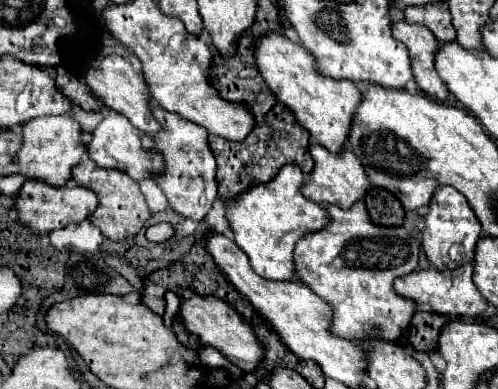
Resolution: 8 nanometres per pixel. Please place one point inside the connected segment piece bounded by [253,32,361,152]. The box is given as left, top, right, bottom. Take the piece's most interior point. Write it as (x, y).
(325, 107)

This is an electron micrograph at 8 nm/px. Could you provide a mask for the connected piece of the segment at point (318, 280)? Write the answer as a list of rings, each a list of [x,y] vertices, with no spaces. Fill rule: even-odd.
[[[363,200],[355,202],[347,210],[343,210],[335,204],[323,204],[323,208],[329,214],[327,226],[317,232],[309,232],[307,236],[299,238],[299,242],[295,244],[295,252],[293,252],[295,276],[305,286],[309,286],[319,298],[323,298],[327,304],[331,304],[331,308],[333,308],[331,334],[335,334],[339,338],[347,338],[347,340],[359,340],[359,338],[367,338],[367,334],[373,326],[379,326],[381,336],[385,340],[397,340],[403,334],[403,330],[407,328],[407,324],[415,312],[415,304],[407,298],[401,298],[393,290],[393,282],[395,282],[395,278],[399,278],[407,272],[413,272],[417,268],[417,262],[419,262],[417,238],[413,238],[413,234],[407,234],[401,226],[393,226],[393,228],[375,226],[367,216]]]

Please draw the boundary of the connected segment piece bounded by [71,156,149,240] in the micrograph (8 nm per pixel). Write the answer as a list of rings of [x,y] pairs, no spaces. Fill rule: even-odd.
[[[87,156],[71,170],[71,180],[83,188],[89,188],[97,194],[99,204],[93,216],[89,216],[89,222],[101,230],[101,234],[109,240],[123,240],[125,236],[133,236],[141,230],[141,226],[149,218],[149,208],[145,204],[145,198],[139,190],[137,180],[129,178],[127,174],[119,170],[105,170],[93,164]]]

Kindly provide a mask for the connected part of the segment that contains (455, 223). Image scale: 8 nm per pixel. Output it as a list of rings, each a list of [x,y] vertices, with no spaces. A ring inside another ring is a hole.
[[[451,186],[439,188],[435,196],[429,202],[429,212],[425,214],[425,228],[423,228],[423,250],[429,258],[429,262],[437,270],[453,270],[461,264],[471,262],[475,254],[475,244],[481,236],[481,224],[475,216],[475,212],[469,208],[467,198],[459,194]]]

